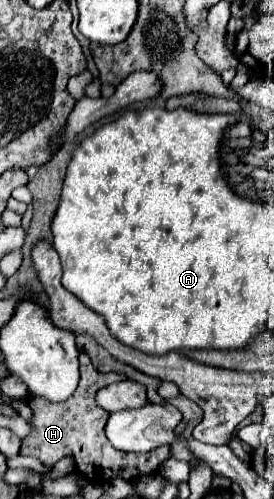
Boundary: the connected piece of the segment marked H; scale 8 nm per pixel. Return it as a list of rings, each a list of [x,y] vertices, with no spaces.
[[[85,353],[79,355],[79,365],[81,365],[81,381],[79,381],[79,387],[75,389],[75,393],[63,401],[63,403],[51,403],[43,397],[29,397],[27,399],[27,405],[31,407],[33,411],[33,419],[29,421],[29,425],[33,427],[33,431],[29,433],[27,439],[23,439],[23,445],[21,445],[21,455],[29,455],[29,457],[37,457],[45,467],[53,467],[59,459],[63,457],[71,457],[75,461],[75,467],[77,471],[87,479],[87,481],[97,481],[97,473],[101,471],[109,471],[113,475],[121,475],[125,479],[135,479],[147,459],[151,455],[157,455],[155,453],[149,453],[149,455],[137,455],[137,453],[123,453],[119,449],[115,449],[107,435],[105,435],[105,423],[107,423],[107,417],[109,413],[103,411],[97,403],[95,403],[95,393],[115,381],[121,381],[125,379],[125,375],[117,375],[117,373],[99,373],[89,357]]]

